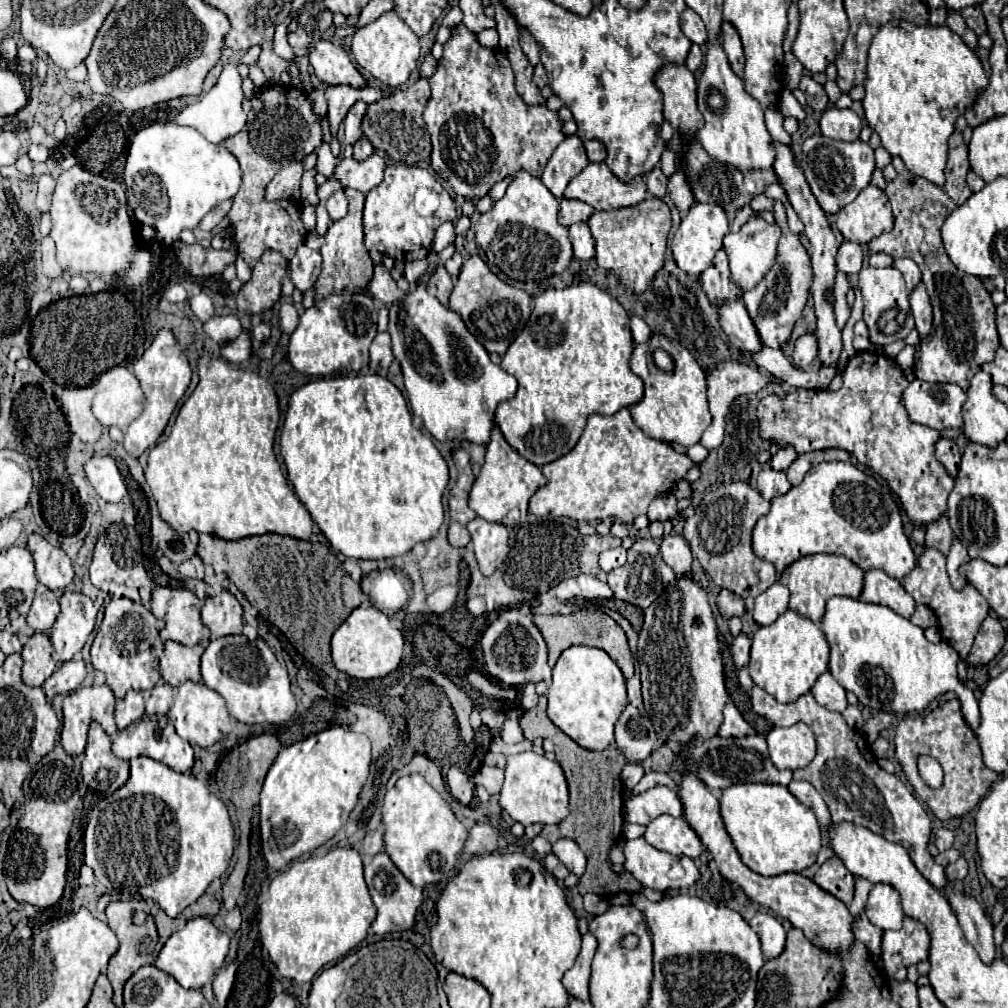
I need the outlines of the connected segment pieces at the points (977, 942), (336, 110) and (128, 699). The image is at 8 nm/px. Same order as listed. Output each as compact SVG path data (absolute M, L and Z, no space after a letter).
M948 888L948 902L956 912L958 924L964 930L966 940L974 946L984 964L992 964L996 958L992 922L986 918L982 906L974 898L968 898L962 892L954 892L952 888Z
M328 86L326 88L326 100L328 100L328 122L330 122L330 132L336 138L338 134L338 126L344 120L346 112L350 110L350 106L356 100L364 100L364 102L376 102L384 96L384 92L380 88L352 88L352 86Z
M130 690L122 700L116 700L116 724L118 730L128 728L132 722L145 714L145 700L142 692Z

